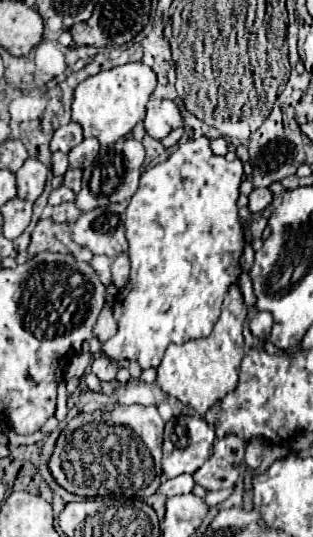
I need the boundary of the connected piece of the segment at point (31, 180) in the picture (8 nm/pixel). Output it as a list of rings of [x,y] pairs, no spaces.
[[[29,158],[25,162],[25,166],[21,166],[21,170],[17,170],[17,190],[19,190],[19,198],[35,202],[45,188],[45,180],[47,180],[49,168],[45,164],[41,164],[37,158]]]

